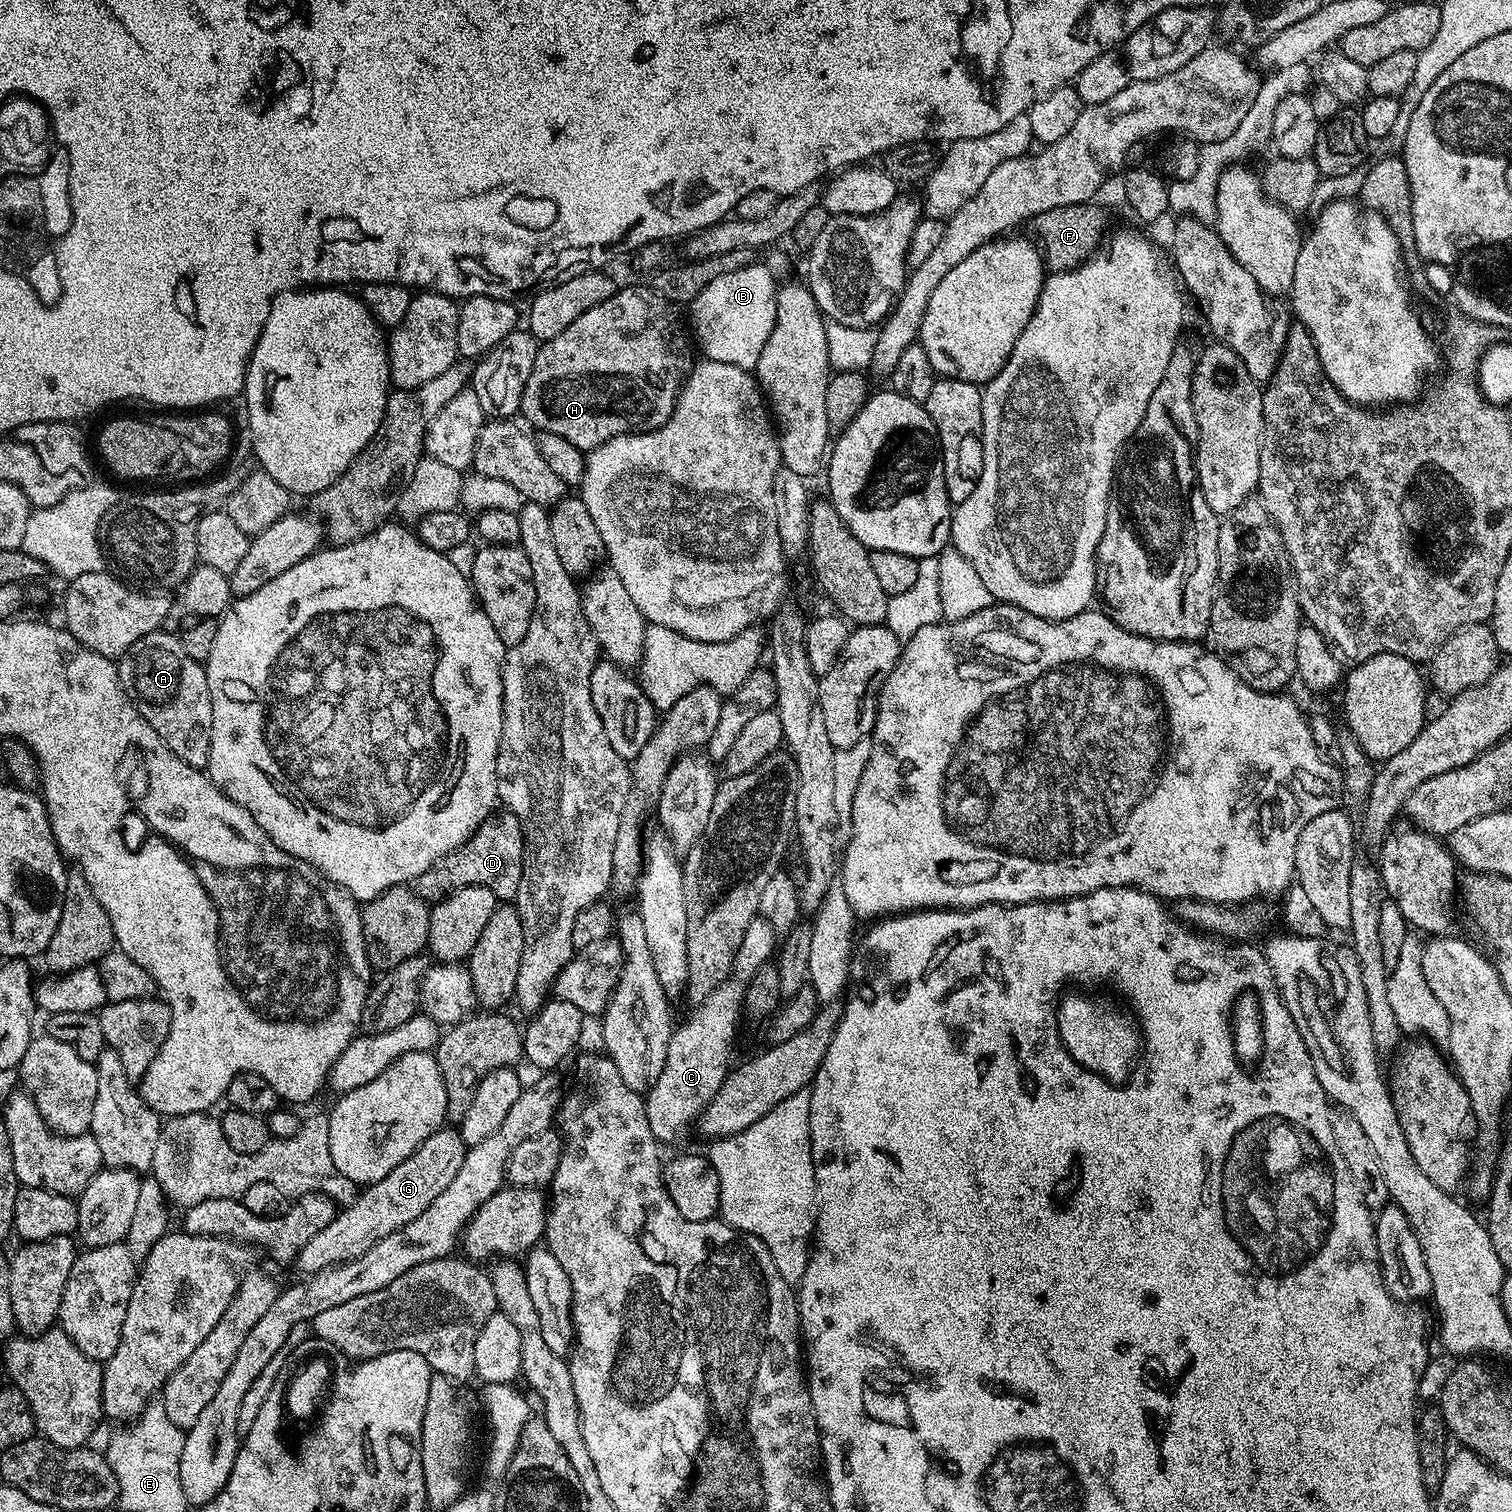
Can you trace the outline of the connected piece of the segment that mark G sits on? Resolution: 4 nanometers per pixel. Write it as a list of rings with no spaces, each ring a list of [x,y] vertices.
[[[445,1126],[426,1138],[426,1142],[422,1142],[422,1146],[418,1146],[418,1150],[406,1158],[406,1162],[394,1166],[386,1178],[367,1185],[353,1204],[341,1207],[335,1218],[322,1230],[318,1230],[318,1234],[314,1234],[306,1246],[302,1246],[298,1265],[304,1274],[315,1274],[358,1258],[366,1254],[370,1246],[382,1242],[382,1238],[414,1222],[414,1218],[418,1218],[418,1214],[422,1214],[422,1210],[426,1210],[426,1206],[430,1206],[430,1202],[434,1202],[434,1198],[438,1198],[438,1194],[450,1186],[464,1161],[464,1139],[459,1131],[452,1129],[451,1132],[450,1128]]]

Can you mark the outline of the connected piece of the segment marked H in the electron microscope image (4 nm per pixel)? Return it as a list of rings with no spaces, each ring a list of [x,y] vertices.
[[[651,286],[621,287],[606,302],[598,302],[594,310],[586,310],[582,318],[566,326],[558,338],[550,338],[537,347],[534,370],[530,370],[526,390],[522,390],[519,415],[525,416],[533,429],[558,434],[558,438],[566,438],[570,446],[578,446],[585,454],[615,436],[663,428],[676,409],[680,389],[694,367],[690,332],[676,312],[679,312],[677,305],[669,304]]]

